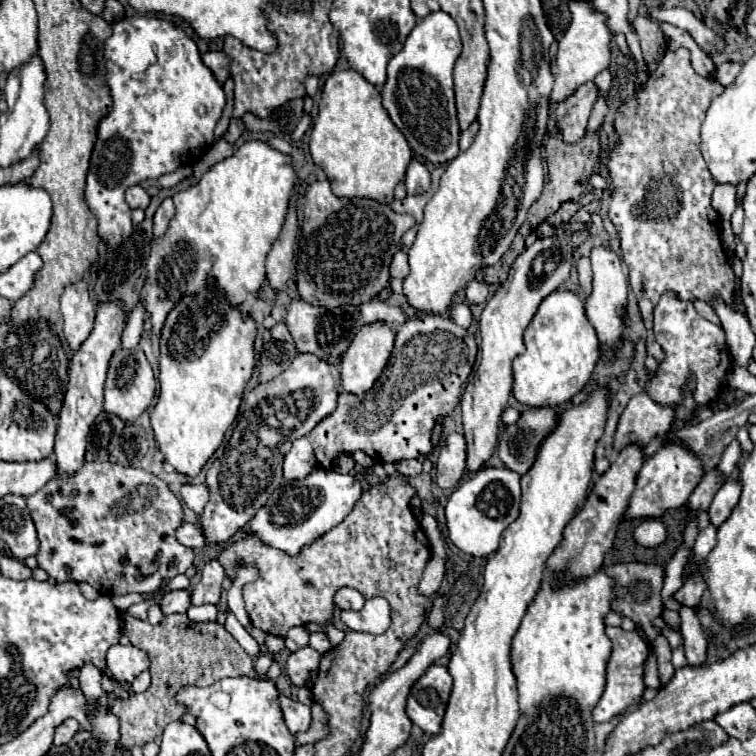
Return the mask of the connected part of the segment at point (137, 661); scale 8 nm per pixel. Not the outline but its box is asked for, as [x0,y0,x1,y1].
[106,645,148,683]

